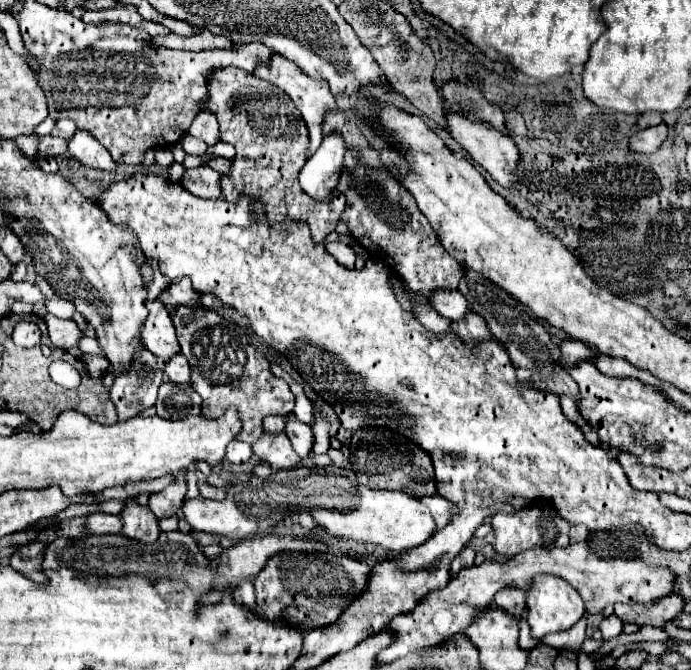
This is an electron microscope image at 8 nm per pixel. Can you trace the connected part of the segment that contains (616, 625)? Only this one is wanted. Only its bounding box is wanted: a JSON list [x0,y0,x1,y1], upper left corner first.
[600,615,624,639]

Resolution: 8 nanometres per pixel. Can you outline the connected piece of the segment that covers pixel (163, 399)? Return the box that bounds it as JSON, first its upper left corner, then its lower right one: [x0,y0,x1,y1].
[158,381,202,419]

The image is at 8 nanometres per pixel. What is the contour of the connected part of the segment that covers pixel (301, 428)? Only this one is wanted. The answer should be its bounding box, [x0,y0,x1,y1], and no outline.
[286,413,314,457]

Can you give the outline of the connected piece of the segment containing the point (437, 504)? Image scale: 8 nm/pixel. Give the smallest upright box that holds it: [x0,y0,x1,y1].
[420,495,458,529]

